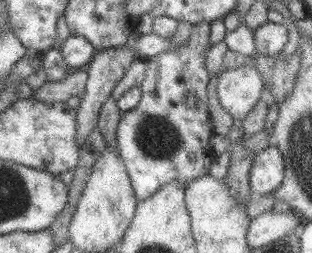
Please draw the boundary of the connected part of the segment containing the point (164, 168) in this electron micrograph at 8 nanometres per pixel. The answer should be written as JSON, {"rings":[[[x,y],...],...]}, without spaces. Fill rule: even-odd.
{"rings":[[[210,23],[192,24],[190,38],[182,48],[147,59],[140,102],[120,117],[117,148],[139,201],[175,180],[187,187],[197,178],[208,175],[216,158],[211,147],[214,127],[207,93],[210,78],[205,67],[210,36]],[[191,92],[198,98],[196,107],[185,105],[186,96]]]}

